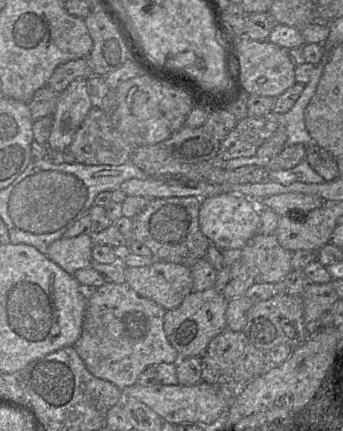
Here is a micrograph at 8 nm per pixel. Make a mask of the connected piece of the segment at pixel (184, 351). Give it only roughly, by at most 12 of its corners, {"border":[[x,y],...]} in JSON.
{"border":[[215,287],[166,310],[164,331],[180,357],[201,357],[227,328]]}

